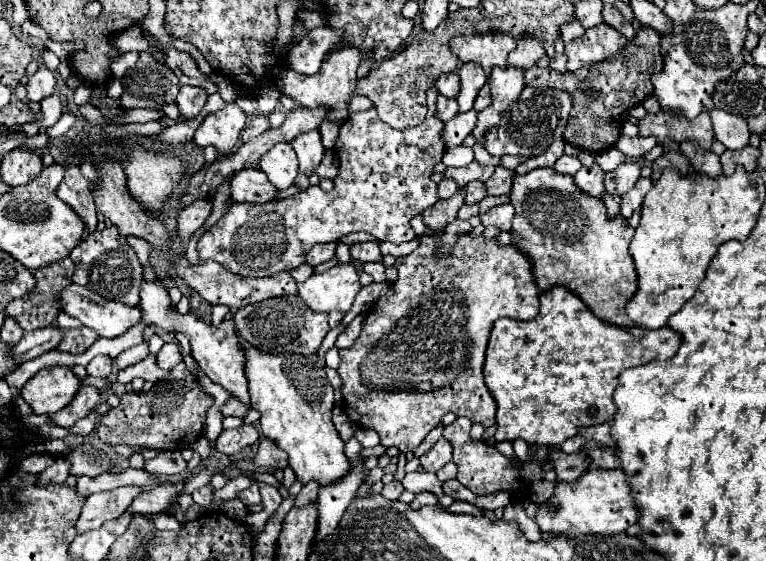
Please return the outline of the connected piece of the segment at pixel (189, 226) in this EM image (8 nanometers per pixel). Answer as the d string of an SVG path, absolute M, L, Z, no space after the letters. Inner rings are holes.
M196 200L180 212L180 216L178 216L178 236L180 236L182 246L188 244L190 236L206 222L210 212L212 212L212 200Z

